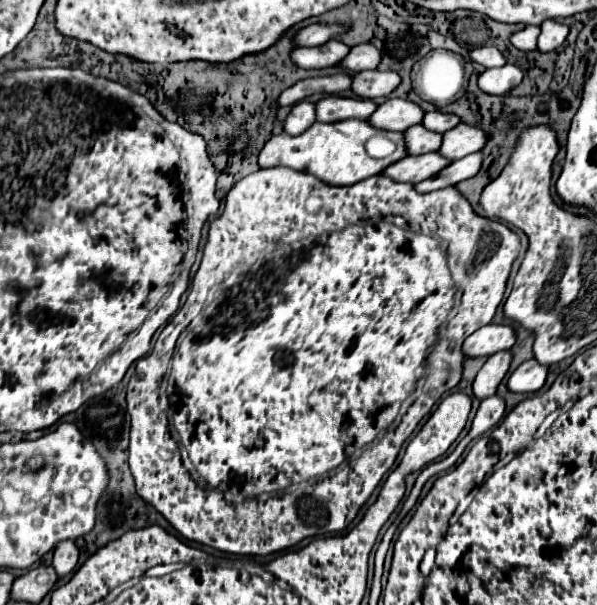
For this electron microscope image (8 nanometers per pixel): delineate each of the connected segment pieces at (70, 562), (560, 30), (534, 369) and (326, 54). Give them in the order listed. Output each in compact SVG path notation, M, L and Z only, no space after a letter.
M63 541L63 545L57 545L55 547L53 569L57 571L59 577L65 577L65 575L69 575L75 569L77 559L79 559L77 545L73 541Z
M545 21L541 25L541 35L537 39L537 49L541 53L555 51L565 41L567 33L569 33L569 27L567 25L561 25L557 21Z
M535 359L521 363L509 377L509 391L511 393L535 393L543 387L547 379L547 367L539 365Z
M331 39L319 47L297 47L291 51L291 61L301 69L333 67L349 53L349 47L337 39Z

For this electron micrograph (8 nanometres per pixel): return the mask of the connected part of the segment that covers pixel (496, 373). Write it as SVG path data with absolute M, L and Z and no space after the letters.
M499 351L499 353L491 355L473 381L473 395L477 399L487 399L487 397L495 395L495 389L501 383L501 379L505 377L509 363L511 363L509 351Z

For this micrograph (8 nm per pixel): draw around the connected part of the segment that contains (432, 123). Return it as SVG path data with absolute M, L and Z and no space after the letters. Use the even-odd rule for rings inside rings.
M433 111L433 113L425 113L421 125L429 131L435 131L435 133L445 133L447 129L455 127L459 123L457 115L447 115L447 113L441 113L441 111Z

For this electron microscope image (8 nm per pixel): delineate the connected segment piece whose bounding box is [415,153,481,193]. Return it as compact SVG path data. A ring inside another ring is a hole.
M471 153L471 155L467 155L467 157L459 159L459 161L449 163L445 169L441 169L437 173L437 177L429 177L429 179L417 183L415 189L419 193L431 193L431 191L437 191L437 189L453 187L459 181L475 177L479 167L481 167L481 153Z

